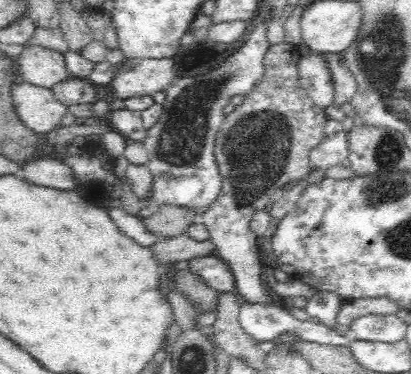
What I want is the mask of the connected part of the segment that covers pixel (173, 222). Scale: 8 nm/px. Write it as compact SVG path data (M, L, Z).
M161 205L155 214L143 220L147 231L161 241L186 233L187 227L193 224L195 215L195 210L176 205Z

